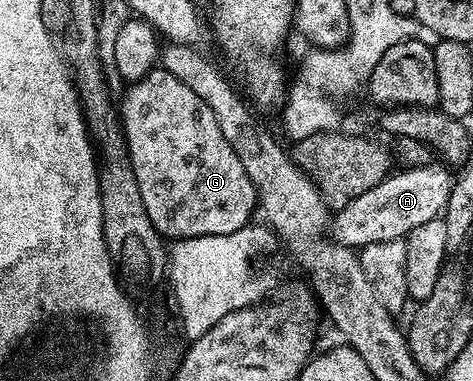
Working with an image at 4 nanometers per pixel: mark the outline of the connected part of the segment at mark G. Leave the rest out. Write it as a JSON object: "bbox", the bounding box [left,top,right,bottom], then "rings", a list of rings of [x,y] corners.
{"bbox":[120,68,258,240],"rings":[[[161,68],[150,70],[138,82],[131,82],[125,87],[126,95],[120,102],[120,121],[126,136],[126,148],[130,151],[130,163],[148,212],[148,220],[157,228],[166,240],[195,238],[196,236],[216,236],[231,234],[243,230],[256,214],[258,189],[252,184],[240,156],[232,152],[228,140],[212,116],[212,108],[184,84],[176,80],[172,72]]]}

